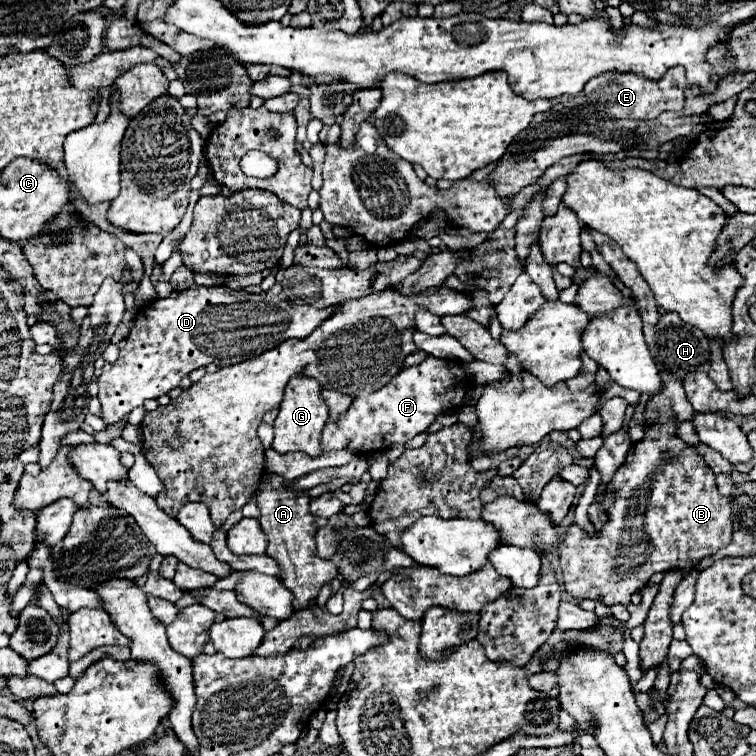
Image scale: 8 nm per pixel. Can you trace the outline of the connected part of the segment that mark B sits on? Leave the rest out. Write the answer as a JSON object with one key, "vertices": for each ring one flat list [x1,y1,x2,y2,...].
{"vertices":[[656,360,660,378,664,388,660,394,652,396,644,410,644,422,648,424,644,440,634,444,628,452,626,462,618,468,608,486,610,492,616,492,612,506,606,510,608,522,596,530,596,534,588,534,578,524,568,526,562,542,558,544,558,558,562,568,562,578,566,592,576,600,600,600,606,606,612,604,630,604,630,596,640,592,652,574,666,570,686,570,690,572,704,556,716,554,732,540,732,504,728,498,720,498,716,488,716,478,704,458,696,448,688,444,652,444,658,440,670,440,676,434,676,426,680,422,688,422,694,418,692,404,684,398,682,380,676,380,670,372,664,372,660,360]]}

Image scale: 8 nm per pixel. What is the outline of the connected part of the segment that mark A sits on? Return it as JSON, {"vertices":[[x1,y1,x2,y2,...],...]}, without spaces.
{"vertices":[[272,474,256,496,256,504,262,512,260,526,270,540,266,554,280,564,280,580,294,594,294,610,304,610,312,606,320,588,338,578,338,568,332,564,332,560,318,558,316,554,314,536,318,528,314,526,314,516,310,514,310,500,312,498,306,490,294,490,292,482,286,482,278,474]]}

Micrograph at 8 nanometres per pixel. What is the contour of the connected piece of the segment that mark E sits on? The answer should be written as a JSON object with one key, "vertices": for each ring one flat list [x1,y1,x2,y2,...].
{"vertices":[[670,68,666,76,658,82,646,80,638,74,622,74,622,72,606,72,602,76,592,78,586,88,584,96,590,104,598,110,614,116,614,118,634,118,634,120,648,120,658,118,666,110,682,110,684,108,684,90,688,88,684,68]]}

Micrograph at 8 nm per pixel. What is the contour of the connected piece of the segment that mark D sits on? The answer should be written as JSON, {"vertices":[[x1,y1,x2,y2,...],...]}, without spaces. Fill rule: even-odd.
{"vertices":[[194,286,190,290,174,292,164,300,158,298,138,312,134,328,126,338,126,346,120,350,118,360,98,378,98,400,102,404,100,418,106,426,116,424,134,408,142,406,144,400,168,394,168,390,176,388,184,376,210,362,216,366,230,366,266,352,272,346,276,348,288,338,300,340,310,336,328,316,332,316,332,312,336,312,336,308,340,306,316,310,308,304,298,306,294,302,284,302,282,296,266,298,264,292,248,294,226,286],[264,326,274,326,268,328,268,336,264,334],[250,328,258,330,252,338,236,338,236,332],[218,332,224,332,224,350,208,340]]}

